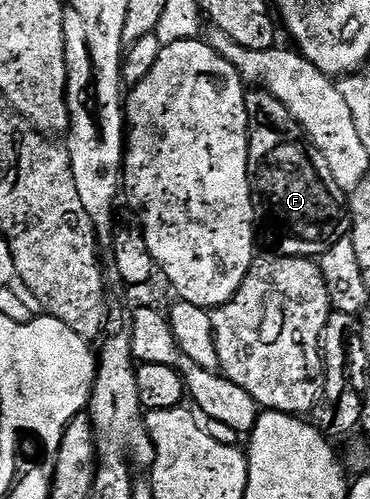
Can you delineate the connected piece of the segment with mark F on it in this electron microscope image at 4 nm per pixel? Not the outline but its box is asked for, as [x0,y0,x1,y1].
[244,91,342,257]

